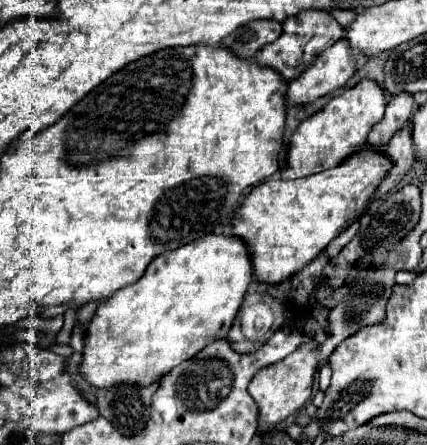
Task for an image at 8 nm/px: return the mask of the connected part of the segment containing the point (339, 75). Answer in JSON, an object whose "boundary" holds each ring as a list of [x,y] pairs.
{"boundary":[[[340,38],[330,48],[326,48],[316,62],[300,74],[300,78],[290,82],[286,100],[292,104],[310,104],[316,98],[340,90],[356,72],[358,56],[346,38]]]}

